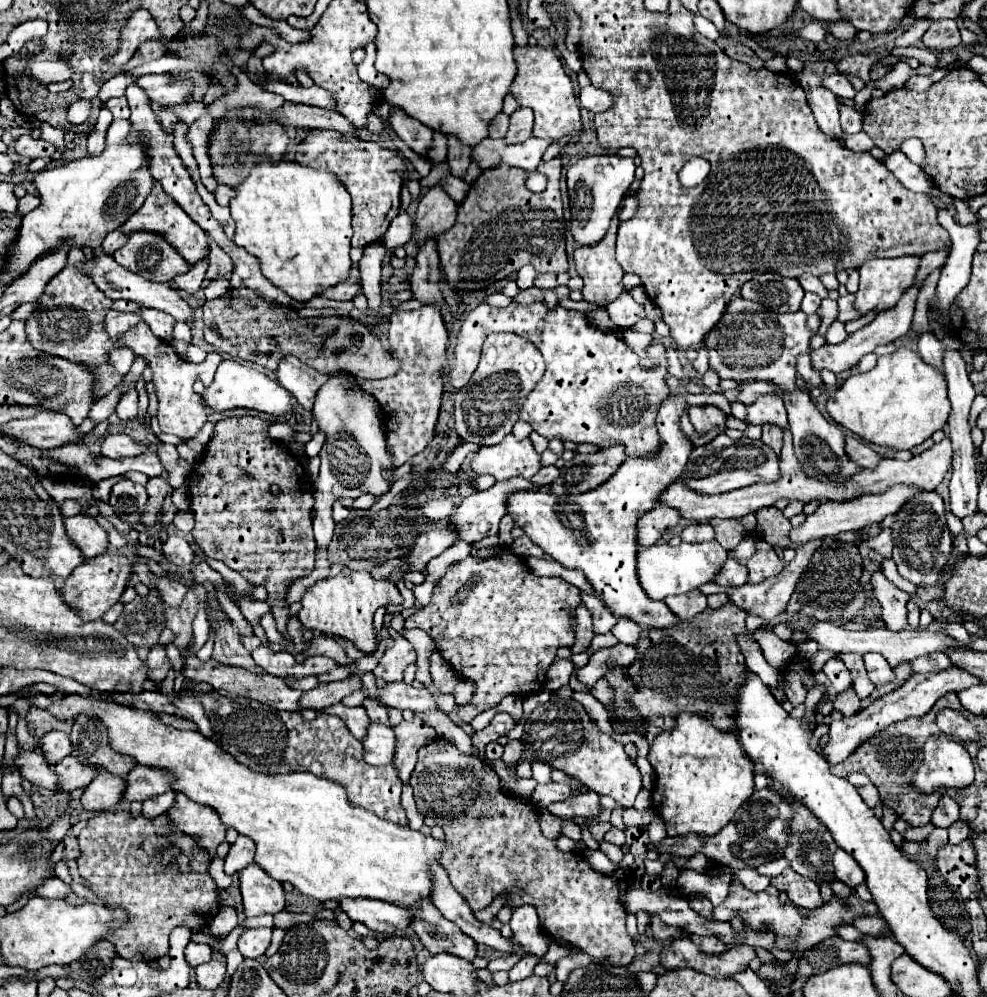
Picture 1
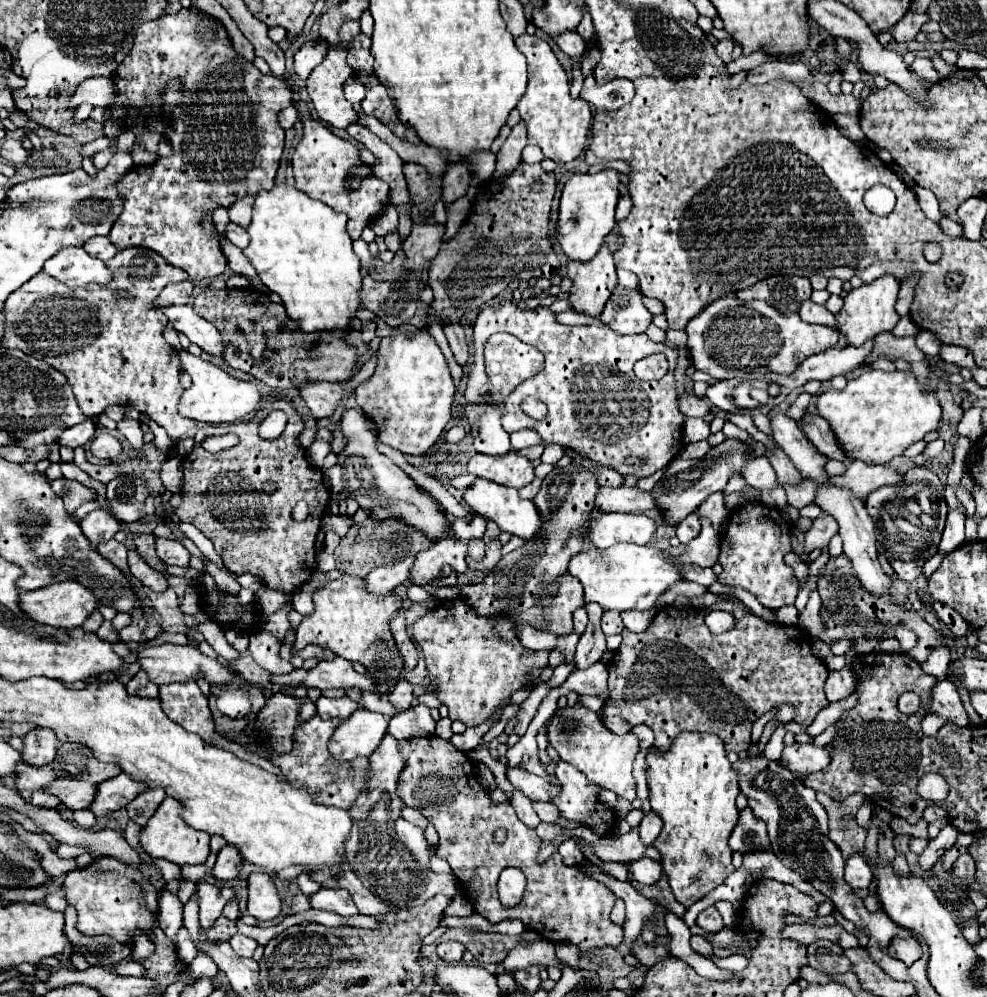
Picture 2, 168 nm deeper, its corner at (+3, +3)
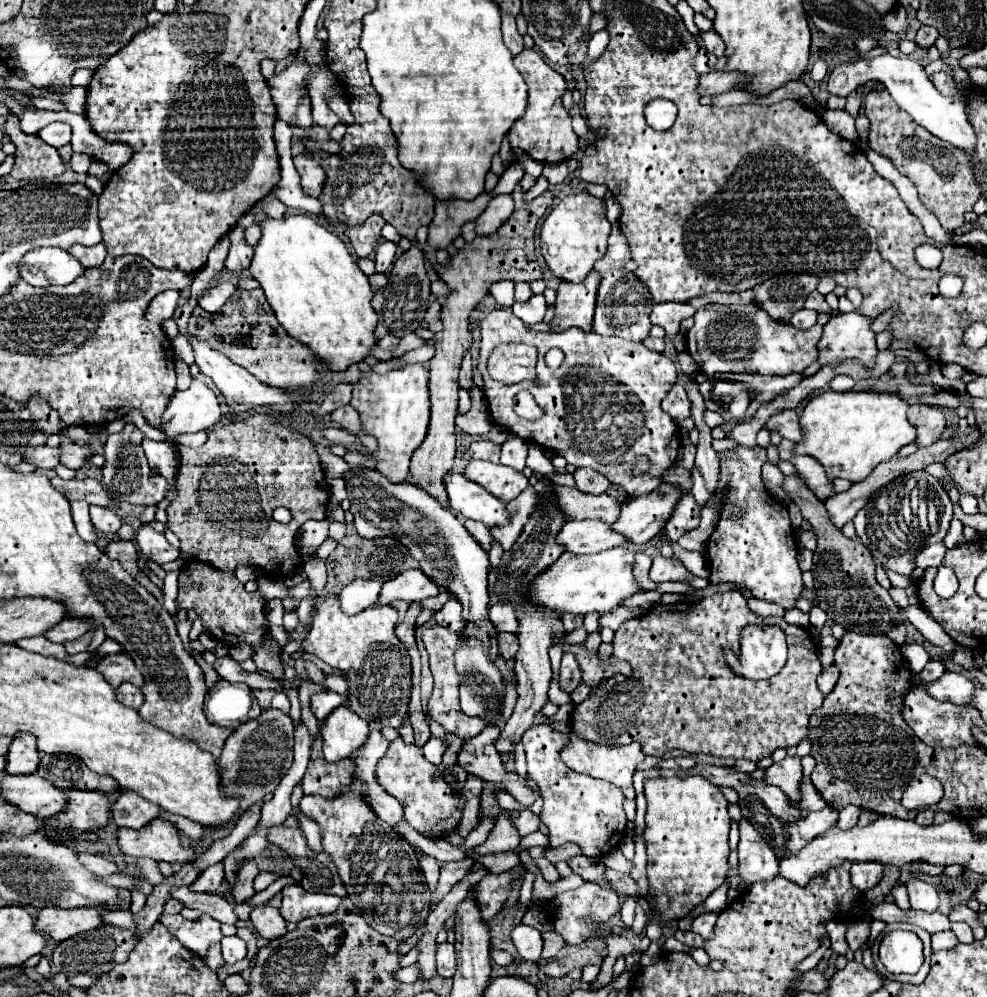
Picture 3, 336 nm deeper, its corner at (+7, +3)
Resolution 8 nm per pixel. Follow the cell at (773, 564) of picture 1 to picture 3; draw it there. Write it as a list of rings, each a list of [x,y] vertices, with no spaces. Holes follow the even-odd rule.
[[[738,445],[734,453],[728,455],[726,465],[720,467],[722,477],[716,493],[726,491],[728,495],[722,499],[722,515],[706,547],[710,559],[710,583],[740,583],[756,599],[792,609],[804,587],[797,561],[798,545],[792,535],[786,507],[776,501],[762,483],[760,469],[764,461],[766,449]]]

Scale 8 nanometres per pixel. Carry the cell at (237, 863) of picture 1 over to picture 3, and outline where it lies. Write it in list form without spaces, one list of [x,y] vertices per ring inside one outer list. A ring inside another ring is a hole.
[[[222,861],[220,863],[214,863],[210,865],[192,885],[190,889],[192,891],[200,891],[200,893],[214,893],[224,881],[224,865]]]

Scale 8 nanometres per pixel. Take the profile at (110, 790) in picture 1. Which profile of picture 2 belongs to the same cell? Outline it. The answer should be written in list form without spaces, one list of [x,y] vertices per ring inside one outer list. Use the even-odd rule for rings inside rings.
[[[64,777],[46,785],[46,793],[58,797],[60,803],[66,805],[66,809],[78,811],[78,809],[90,807],[96,795],[96,785],[74,777]]]

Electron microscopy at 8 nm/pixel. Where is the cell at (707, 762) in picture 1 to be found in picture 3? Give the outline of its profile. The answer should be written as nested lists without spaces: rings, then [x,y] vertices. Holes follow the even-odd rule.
[[[678,775],[678,777],[656,777],[644,781],[644,795],[648,801],[646,811],[646,849],[648,849],[648,883],[656,895],[656,907],[652,911],[662,919],[682,919],[696,905],[700,905],[716,887],[726,881],[728,875],[728,831],[730,815],[728,801],[718,785],[710,783],[700,775]]]

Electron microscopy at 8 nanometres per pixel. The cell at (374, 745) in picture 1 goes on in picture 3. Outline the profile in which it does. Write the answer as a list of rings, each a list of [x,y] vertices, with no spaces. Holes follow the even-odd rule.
[[[346,705],[338,707],[330,715],[330,719],[324,721],[322,727],[324,759],[328,763],[334,763],[354,755],[366,743],[368,735],[370,735],[368,721],[364,721]]]

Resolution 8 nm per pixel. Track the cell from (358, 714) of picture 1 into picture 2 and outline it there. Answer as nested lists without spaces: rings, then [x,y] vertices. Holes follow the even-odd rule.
[[[320,697],[318,699],[318,715],[322,719],[346,719],[350,717],[350,713],[354,713],[358,709],[358,703],[352,701],[350,697],[340,697],[340,699],[328,699],[328,697]]]

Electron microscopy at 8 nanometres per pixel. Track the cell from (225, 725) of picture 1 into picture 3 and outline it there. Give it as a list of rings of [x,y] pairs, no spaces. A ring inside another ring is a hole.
[[[318,729],[318,735],[312,745],[310,763],[306,769],[304,779],[300,781],[300,787],[304,795],[320,795],[328,801],[336,799],[350,781],[354,781],[354,761],[346,757],[338,763],[326,763],[322,757],[322,733]]]

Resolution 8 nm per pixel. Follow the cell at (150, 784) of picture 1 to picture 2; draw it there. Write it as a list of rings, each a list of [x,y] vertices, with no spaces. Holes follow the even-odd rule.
[[[120,773],[118,777],[102,781],[98,785],[98,795],[94,797],[94,801],[88,809],[96,817],[106,817],[108,813],[126,807],[142,791],[146,791],[144,783],[130,779],[126,773]]]

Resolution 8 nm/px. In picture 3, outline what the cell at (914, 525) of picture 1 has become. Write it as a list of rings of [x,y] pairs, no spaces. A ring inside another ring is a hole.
[[[926,471],[900,475],[870,497],[854,517],[856,535],[862,539],[872,557],[904,577],[916,569],[918,553],[936,541],[942,541],[952,521],[952,501],[942,483]]]

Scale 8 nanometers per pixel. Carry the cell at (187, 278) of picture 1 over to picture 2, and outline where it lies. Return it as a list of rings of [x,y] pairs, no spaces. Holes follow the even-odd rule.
[[[192,281],[166,285],[166,289],[162,289],[162,293],[158,297],[158,305],[186,305],[192,291],[194,291]]]

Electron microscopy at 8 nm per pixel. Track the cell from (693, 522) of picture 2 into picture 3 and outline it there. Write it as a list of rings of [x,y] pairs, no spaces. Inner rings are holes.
[[[686,493],[686,497],[682,497],[682,501],[678,501],[678,509],[674,509],[674,517],[666,523],[664,533],[672,541],[678,541],[686,531],[696,529],[698,523],[700,523],[700,507],[696,505],[694,497],[690,493]]]

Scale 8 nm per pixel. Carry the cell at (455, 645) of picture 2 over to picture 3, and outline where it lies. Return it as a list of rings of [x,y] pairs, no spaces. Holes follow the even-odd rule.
[[[434,625],[430,629],[424,629],[422,635],[424,647],[430,655],[430,671],[434,675],[434,691],[432,697],[428,701],[428,713],[432,715],[432,719],[436,719],[448,733],[456,733],[460,739],[472,739],[476,737],[482,729],[484,729],[484,719],[482,717],[468,717],[462,713],[460,709],[460,699],[458,699],[458,687],[460,687],[460,675],[456,671],[454,665],[454,653],[466,643],[466,639],[460,633],[448,631],[440,625]]]

